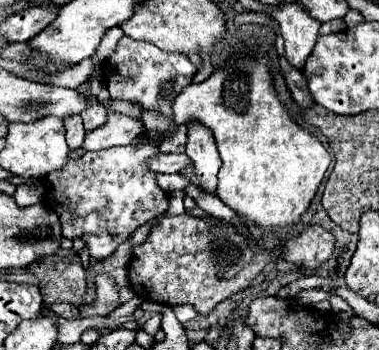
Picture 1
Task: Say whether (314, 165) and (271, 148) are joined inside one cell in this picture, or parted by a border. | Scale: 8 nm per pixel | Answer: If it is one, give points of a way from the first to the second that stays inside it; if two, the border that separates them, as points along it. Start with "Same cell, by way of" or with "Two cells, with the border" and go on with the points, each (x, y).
Same cell, by way of (310, 165)

